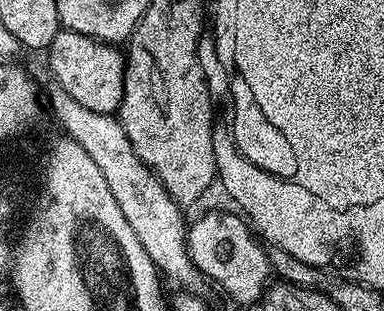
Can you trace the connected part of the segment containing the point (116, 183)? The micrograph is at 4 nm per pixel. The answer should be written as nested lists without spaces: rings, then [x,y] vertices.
[[[45,79],[42,87],[43,90],[44,87],[48,90],[48,99],[64,126],[63,134],[78,141],[78,145],[82,145],[82,149],[86,149],[88,156],[93,159],[94,165],[102,169],[102,177],[106,177],[106,185],[110,185],[114,201],[118,201],[126,221],[130,221],[130,229],[134,229],[138,241],[142,241],[142,249],[150,253],[150,261],[154,261],[157,271],[165,280],[173,279],[174,282],[180,283],[176,285],[181,288],[193,293],[199,292],[202,276],[199,269],[192,264],[188,252],[185,212],[180,204],[168,196],[160,178],[136,158],[119,118],[116,115],[103,115],[85,109],[70,97],[70,93],[66,93],[66,89],[56,84],[55,79]]]

